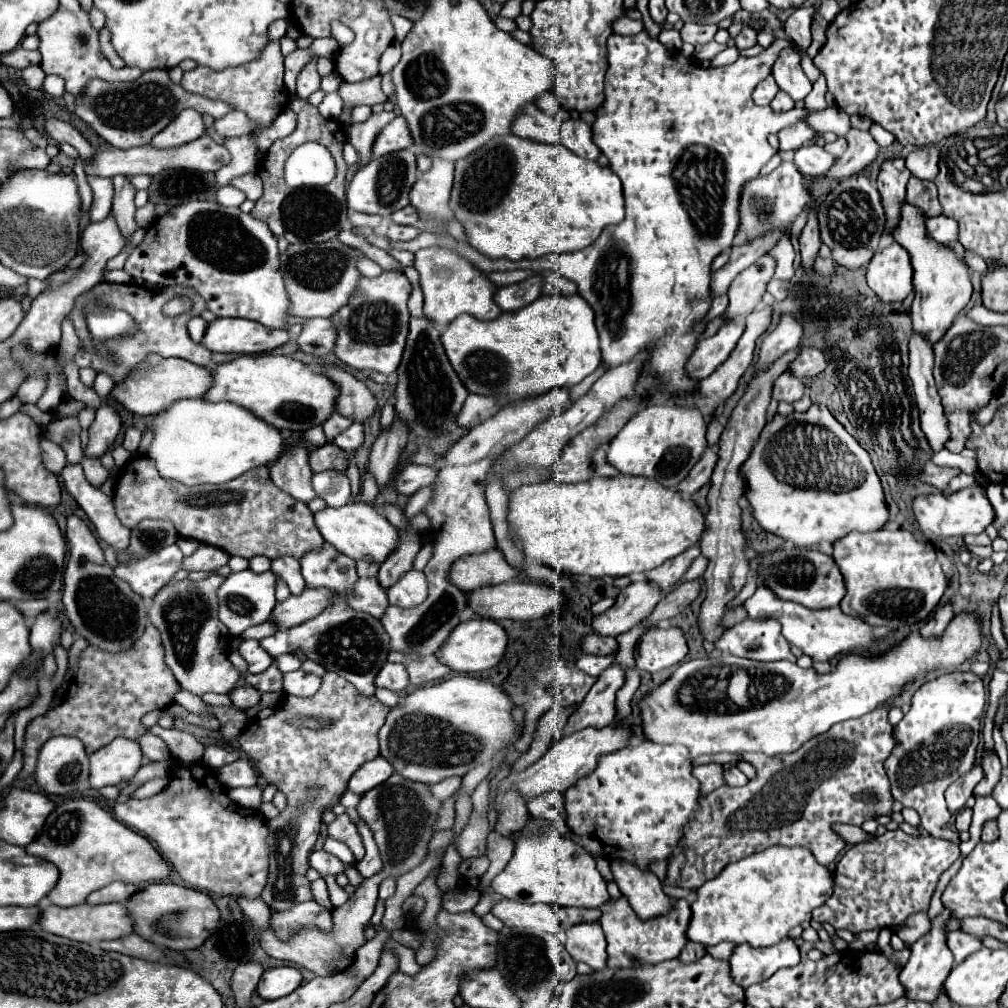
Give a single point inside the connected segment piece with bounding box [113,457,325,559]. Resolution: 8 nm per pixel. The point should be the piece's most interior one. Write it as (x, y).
(249, 516)

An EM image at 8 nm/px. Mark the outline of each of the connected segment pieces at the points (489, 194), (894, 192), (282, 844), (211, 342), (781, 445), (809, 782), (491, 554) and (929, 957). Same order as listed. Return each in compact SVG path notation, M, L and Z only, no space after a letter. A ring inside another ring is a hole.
M513 133L491 139L471 157L455 163L455 181L449 207L465 227L467 241L489 259L537 259L547 253L571 253L591 245L605 225L623 221L621 181L609 167L599 167L571 153L563 145L543 145L515 137Z
M901 157L887 159L881 165L881 173L877 177L877 189L881 193L881 201L883 201L887 219L901 217L901 207L905 201L905 187L907 187L909 177L911 173L905 167L905 161Z
M327 671L321 689L313 697L285 695L267 719L251 719L239 737L241 751L253 761L267 785L275 785L287 797L287 809L275 819L265 819L269 837L269 879L261 897L275 911L285 911L311 897L305 871L309 851L321 829L323 811L335 807L347 789L349 777L367 761L379 755L377 731L385 723L389 707L377 697L361 695L341 675ZM295 717L327 719L329 727L305 729L289 723Z
M215 319L207 325L203 347L211 353L263 353L287 343L285 329L269 329L249 319Z
M811 405L809 411L793 411L787 417L777 413L771 421L767 421L755 447L751 449L751 457L741 465L739 475L745 479L745 499L749 501L757 523L765 531L775 533L785 541L793 541L797 547L811 547L819 541L833 543L851 531L875 531L883 527L889 517L883 489L867 451L845 431L825 405Z
M879 705L871 713L867 713L867 717L859 717L859 721L843 721L839 725L833 725L827 733L813 737L803 747L787 755L765 757L763 753L739 753L741 759L749 761L757 769L755 779L751 779L743 787L723 785L699 799L701 809L683 829L683 839L677 845L677 853L669 861L665 883L673 885L675 881L675 887L685 887L695 891L709 879L717 877L725 865L749 857L753 853L765 851L767 847L773 845L807 847L815 853L815 859L821 865L831 865L839 857L839 853L847 847L847 841L833 831L833 823L849 823L861 827L869 819L893 813L895 799L891 795L891 783L883 769L883 761L889 757L889 753L895 747L893 725L889 723L887 713L889 707ZM857 791L875 791L881 803L865 805L861 801L855 801L853 795Z
M495 547L479 555L465 555L451 565L451 583L463 591L485 585L497 585L517 579L517 571L509 567L503 553Z
M943 907L943 911L931 919L931 929L927 935L923 935L919 941L915 941L909 951L911 957L907 961L907 965L903 967L899 981L903 983L903 987L907 989L905 997L917 999L917 1001L927 1001L933 1003L933 999L937 997L937 993L941 993L941 985L947 979L947 975L953 969L953 955L947 949L947 921L951 919L951 909Z

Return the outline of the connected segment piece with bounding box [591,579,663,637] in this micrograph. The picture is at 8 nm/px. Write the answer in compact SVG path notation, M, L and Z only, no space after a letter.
M645 579L633 581L619 593L611 609L593 617L591 631L605 637L617 637L621 633L627 633L651 613L661 595L663 593Z

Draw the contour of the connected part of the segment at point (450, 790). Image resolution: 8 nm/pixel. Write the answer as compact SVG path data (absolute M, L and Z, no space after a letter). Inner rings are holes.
M447 777L435 785L431 785L431 791L435 793L435 797L439 797L439 801L445 801L449 795L457 793L461 787L461 777Z

